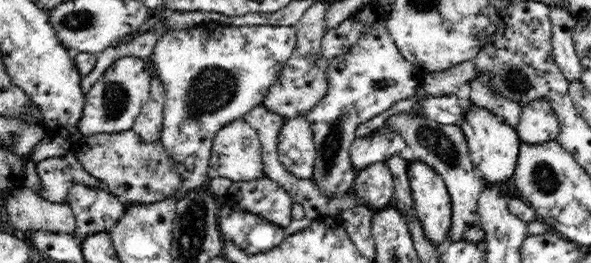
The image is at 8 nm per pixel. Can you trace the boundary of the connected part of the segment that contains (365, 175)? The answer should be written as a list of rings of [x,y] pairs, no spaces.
[[[372,163],[356,172],[352,191],[360,202],[367,202],[375,210],[391,206],[394,194],[394,177],[387,164]]]

